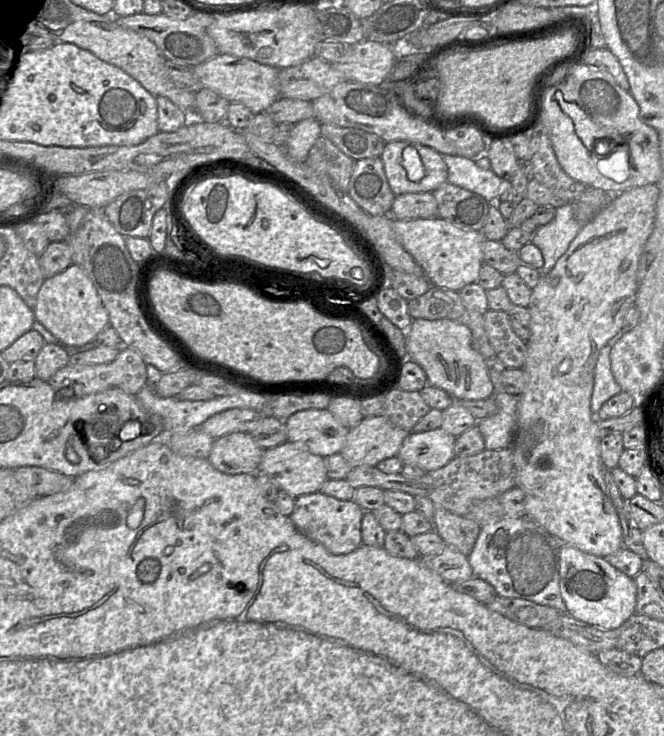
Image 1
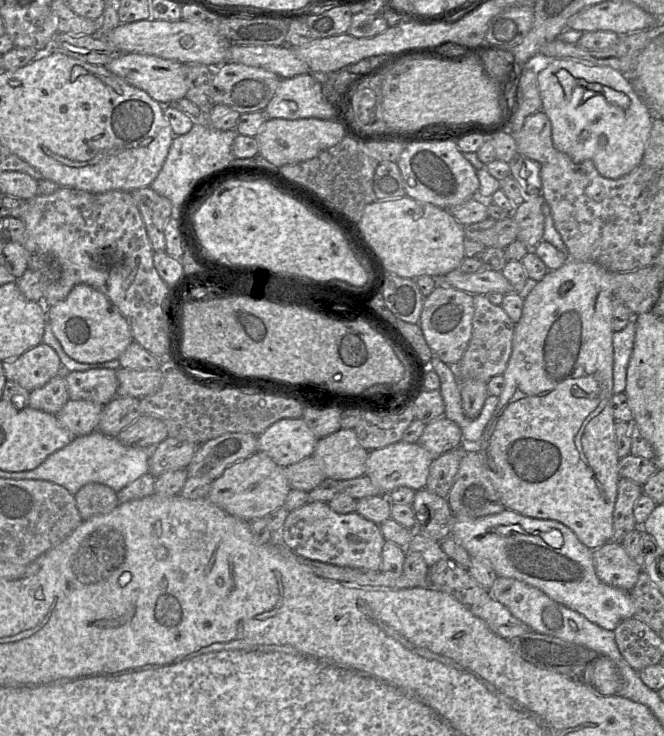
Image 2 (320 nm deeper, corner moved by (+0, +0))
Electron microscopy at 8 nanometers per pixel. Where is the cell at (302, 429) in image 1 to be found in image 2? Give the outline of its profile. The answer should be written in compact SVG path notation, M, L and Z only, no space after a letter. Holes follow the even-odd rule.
M303 418L281 419L258 436L258 451L288 467L313 455L318 438Z

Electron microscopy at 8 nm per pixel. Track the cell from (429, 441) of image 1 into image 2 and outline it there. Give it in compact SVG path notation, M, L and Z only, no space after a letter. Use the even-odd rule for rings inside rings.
M400 441L384 448L369 451L365 464L365 475L380 488L382 495L389 494L401 486L419 491L427 486L432 461L431 455L418 443Z

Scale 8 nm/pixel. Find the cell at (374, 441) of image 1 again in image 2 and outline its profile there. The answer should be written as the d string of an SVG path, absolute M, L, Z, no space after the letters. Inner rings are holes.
M340 429L318 440L312 457L324 476L336 481L345 481L365 475L365 464L369 451L358 441L354 429Z

